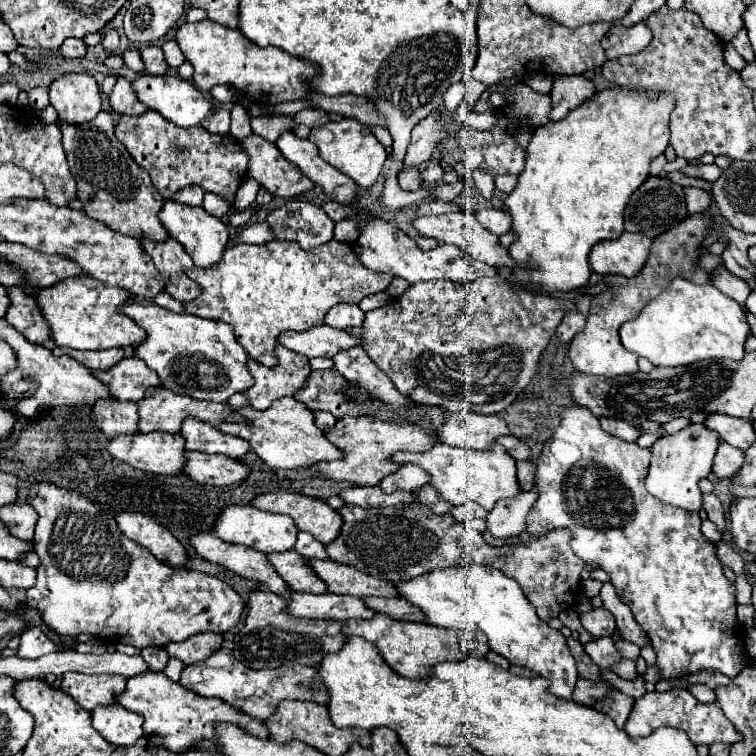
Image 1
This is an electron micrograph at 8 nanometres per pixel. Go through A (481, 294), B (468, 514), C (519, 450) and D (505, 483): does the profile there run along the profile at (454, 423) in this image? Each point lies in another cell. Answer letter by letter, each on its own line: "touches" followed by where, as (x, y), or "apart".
A: touches (472, 411)
B: apart
C: touches (502, 435)
D: touches (480, 449)

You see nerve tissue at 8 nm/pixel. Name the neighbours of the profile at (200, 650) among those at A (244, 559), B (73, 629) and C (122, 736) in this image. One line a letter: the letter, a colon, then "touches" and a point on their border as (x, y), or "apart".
A: apart
B: touches (193, 636)
C: apart

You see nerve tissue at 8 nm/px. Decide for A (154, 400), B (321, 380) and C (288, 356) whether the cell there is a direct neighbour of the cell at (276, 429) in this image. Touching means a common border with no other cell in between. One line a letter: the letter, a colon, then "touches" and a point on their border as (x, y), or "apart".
A: touches (226, 422)
B: touches (304, 404)
C: touches (270, 403)

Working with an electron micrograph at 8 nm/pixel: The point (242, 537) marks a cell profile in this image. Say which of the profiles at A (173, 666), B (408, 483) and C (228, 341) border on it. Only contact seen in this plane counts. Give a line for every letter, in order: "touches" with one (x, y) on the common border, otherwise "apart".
A: apart
B: apart
C: apart

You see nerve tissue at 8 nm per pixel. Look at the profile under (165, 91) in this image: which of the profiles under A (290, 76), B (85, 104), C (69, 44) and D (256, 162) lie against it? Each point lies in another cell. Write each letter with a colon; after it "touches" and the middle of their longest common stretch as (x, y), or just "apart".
A: touches (196, 86)
B: apart
C: apart
D: apart

